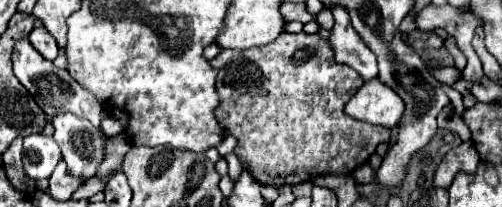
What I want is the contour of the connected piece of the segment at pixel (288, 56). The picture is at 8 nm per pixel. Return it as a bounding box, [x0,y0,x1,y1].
[210,34,390,186]

